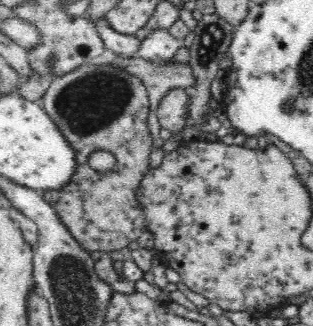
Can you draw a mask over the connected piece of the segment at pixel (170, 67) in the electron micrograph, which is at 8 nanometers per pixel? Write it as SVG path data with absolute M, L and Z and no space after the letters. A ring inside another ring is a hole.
M139 55L134 58L118 56L112 63L123 67L142 80L149 98L149 111L156 116L158 101L170 89L185 89L193 85L192 69L188 63L173 60L166 63L154 62L143 59Z

